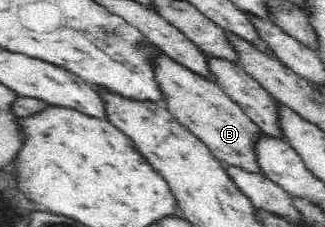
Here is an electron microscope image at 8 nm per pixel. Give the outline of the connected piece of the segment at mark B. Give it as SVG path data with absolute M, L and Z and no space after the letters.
M154 45L156 49L155 74L159 80L163 94L163 105L167 108L172 116L184 127L186 127L196 138L211 150L212 155L225 166L237 167L242 171L252 172L253 174L263 175L262 168L257 160L256 148L258 138L260 138L261 128L242 110L239 104L236 104L227 94L226 91L217 83L206 80L203 76L188 70L188 68L174 62L171 58L164 55Z

